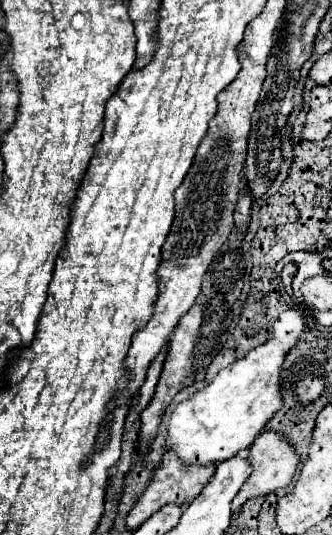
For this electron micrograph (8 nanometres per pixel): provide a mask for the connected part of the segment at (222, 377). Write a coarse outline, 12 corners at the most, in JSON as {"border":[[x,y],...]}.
{"border":[[301,311],[181,401],[167,449],[215,465],[247,449],[283,405],[281,363]]}

